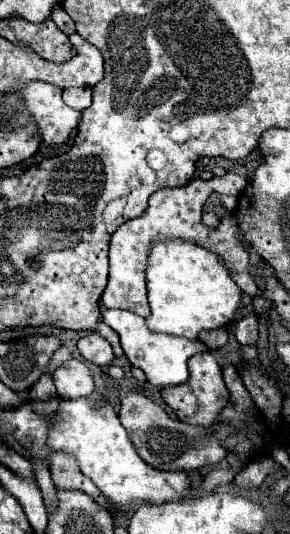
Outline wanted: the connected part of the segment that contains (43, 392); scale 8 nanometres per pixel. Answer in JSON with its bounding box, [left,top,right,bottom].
[29,373,57,401]

